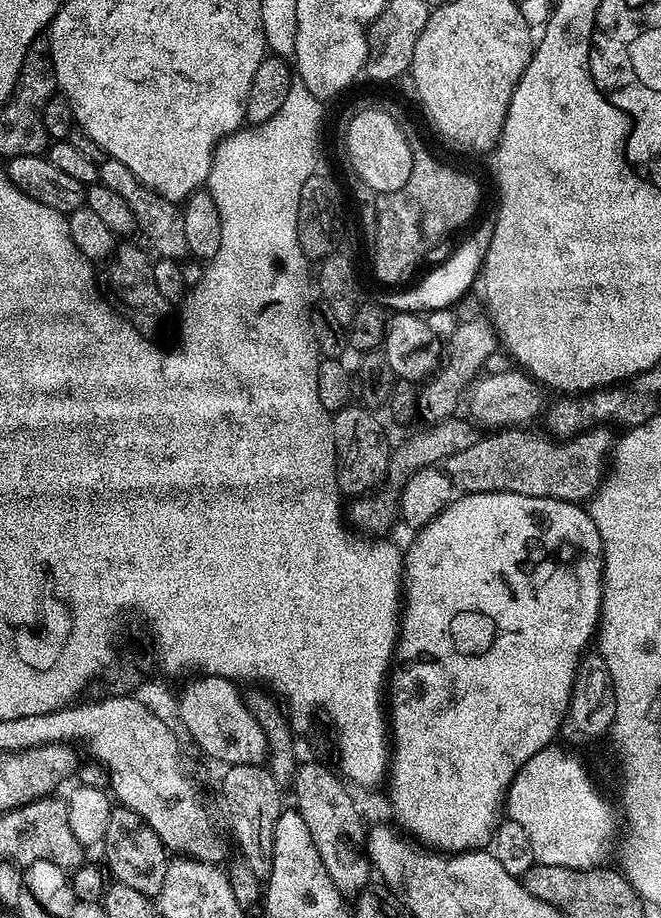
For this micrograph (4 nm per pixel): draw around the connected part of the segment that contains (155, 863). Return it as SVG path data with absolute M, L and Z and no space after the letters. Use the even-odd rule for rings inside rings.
M115 805L107 822L107 834L102 841L103 848L106 862L117 883L130 886L132 890L137 890L143 896L159 897L164 886L170 857L161 839L140 816L124 805Z

